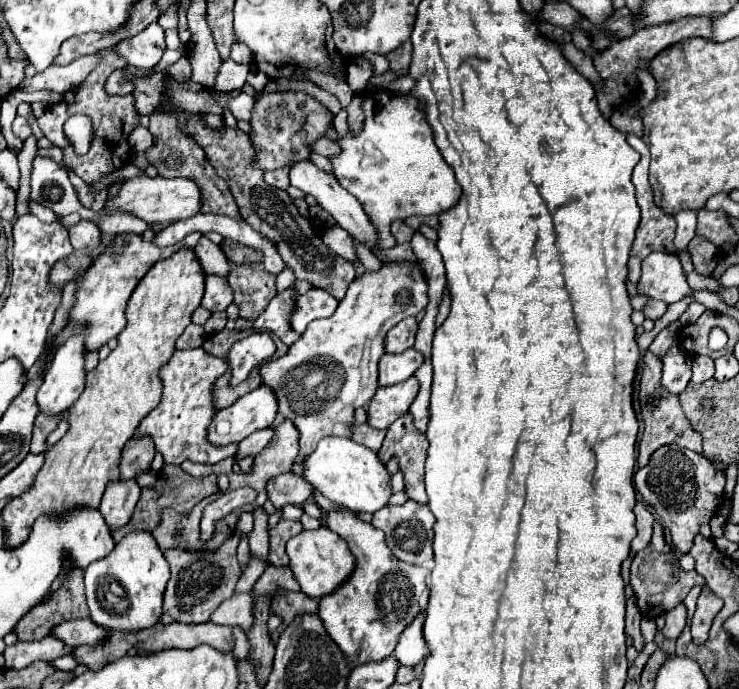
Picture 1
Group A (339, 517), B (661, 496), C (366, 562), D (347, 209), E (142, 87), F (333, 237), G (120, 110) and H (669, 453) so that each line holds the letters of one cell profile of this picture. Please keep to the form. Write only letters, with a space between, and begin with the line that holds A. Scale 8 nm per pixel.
A C
B H
D
E
F
G

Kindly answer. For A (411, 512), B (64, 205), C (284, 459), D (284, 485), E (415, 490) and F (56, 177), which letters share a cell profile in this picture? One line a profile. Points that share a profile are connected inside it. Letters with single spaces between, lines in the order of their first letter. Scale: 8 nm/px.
A
B F
C
D
E

